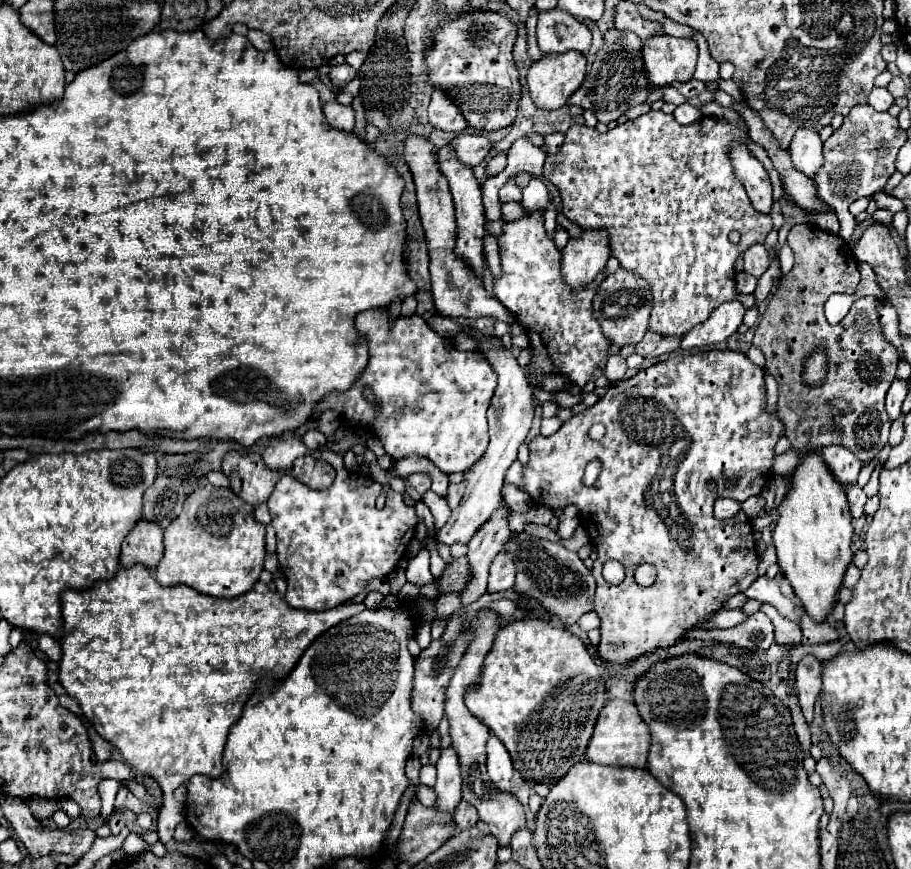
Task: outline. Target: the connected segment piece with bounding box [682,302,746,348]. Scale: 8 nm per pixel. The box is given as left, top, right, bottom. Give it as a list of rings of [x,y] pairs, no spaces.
[[[738,302],[718,306],[702,326],[694,326],[686,336],[682,336],[682,348],[718,344],[726,340],[738,330],[744,314],[746,310],[744,306],[738,306]]]

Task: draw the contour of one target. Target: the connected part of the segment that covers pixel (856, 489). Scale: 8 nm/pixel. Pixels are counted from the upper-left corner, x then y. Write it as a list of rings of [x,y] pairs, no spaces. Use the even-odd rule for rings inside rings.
[[[846,486],[846,496],[848,496],[852,518],[860,518],[864,514],[864,504],[866,504],[868,496],[864,494],[864,490],[860,486]]]

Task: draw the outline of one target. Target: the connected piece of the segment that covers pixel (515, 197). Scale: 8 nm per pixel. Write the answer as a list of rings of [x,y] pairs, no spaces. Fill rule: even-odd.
[[[510,176],[508,182],[500,188],[500,198],[502,198],[502,200],[518,202],[518,200],[520,200],[520,194],[522,194],[522,188],[518,188],[518,184],[516,184],[516,176]]]

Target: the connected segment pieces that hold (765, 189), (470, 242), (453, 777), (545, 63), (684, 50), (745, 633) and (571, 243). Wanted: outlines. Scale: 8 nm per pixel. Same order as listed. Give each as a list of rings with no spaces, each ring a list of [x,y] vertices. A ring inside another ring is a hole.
[[[732,146],[730,156],[734,172],[744,182],[752,206],[762,214],[770,214],[774,200],[772,200],[770,178],[764,166],[750,154],[746,146]]]
[[[450,144],[442,146],[438,150],[438,160],[440,160],[440,170],[446,174],[450,192],[456,202],[456,220],[458,220],[458,238],[456,238],[456,254],[466,260],[472,270],[482,276],[482,264],[484,264],[484,254],[482,254],[482,240],[484,240],[484,204],[482,204],[482,190],[480,184],[474,176],[474,170],[462,162],[458,162],[458,156],[454,150],[450,150]]]
[[[452,744],[442,750],[440,760],[436,764],[436,770],[438,770],[438,780],[434,786],[434,792],[438,794],[436,810],[454,816],[456,806],[462,798],[460,796],[462,776],[460,776],[460,766],[458,766],[458,754],[454,752]]]
[[[548,54],[528,70],[530,98],[540,110],[558,110],[578,90],[584,74],[586,58],[582,54]]]
[[[654,36],[644,42],[644,66],[654,86],[688,82],[696,68],[698,46],[694,40],[674,36]]]
[[[764,612],[752,614],[742,624],[728,630],[712,630],[706,632],[716,642],[730,642],[740,648],[760,648],[768,650],[774,644],[774,626]]]
[[[584,232],[580,238],[570,238],[562,250],[562,276],[568,286],[580,288],[586,286],[608,262],[610,242],[604,232]]]

